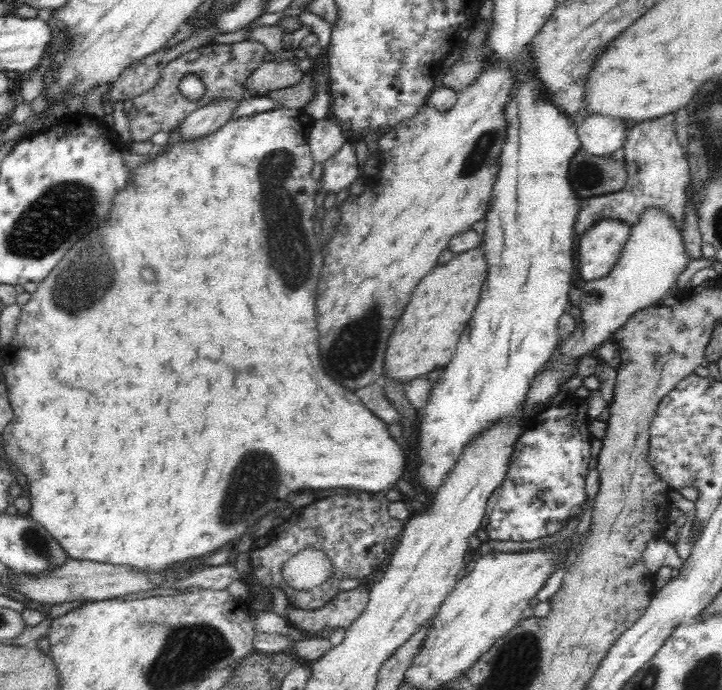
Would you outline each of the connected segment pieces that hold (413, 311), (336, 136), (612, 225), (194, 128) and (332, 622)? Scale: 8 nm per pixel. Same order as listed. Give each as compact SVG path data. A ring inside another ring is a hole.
M481 237L478 246L454 255L446 262L446 266L434 268L418 284L418 288L412 292L410 304L406 306L406 312L396 324L396 332L388 342L383 376L404 383L448 365L455 354L458 338L468 326L473 310L480 300L488 267Z
M327 116L313 123L308 136L308 149L314 163L323 164L325 160L332 158L344 143L346 143L344 134L331 117Z
M608 219L591 226L578 240L578 274L585 283L608 276L619 261L631 228Z
M226 99L207 104L189 114L180 128L180 141L197 141L217 132L228 121L238 101Z
M358 585L353 590L338 591L330 602L316 610L290 607L286 619L296 629L318 634L322 628L348 628L368 605L369 587Z

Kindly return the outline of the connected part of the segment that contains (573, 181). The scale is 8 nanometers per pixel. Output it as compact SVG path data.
M582 147L568 162L568 182L581 200L622 190L627 183L625 163L612 155L588 154Z

